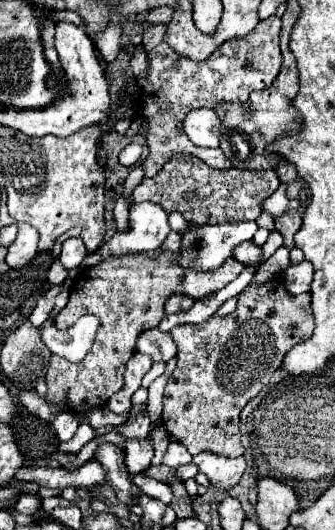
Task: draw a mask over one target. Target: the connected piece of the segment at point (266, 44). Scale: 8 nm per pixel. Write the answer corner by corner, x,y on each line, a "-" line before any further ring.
269,17
259,21
259,25
241,39
225,41
207,61
191,61
189,57
181,57
165,43
167,25
149,25
143,33
143,47
147,53
155,55
151,59
149,75
141,81
143,97
141,97
141,115
149,123
147,145
149,159
145,161
145,177
155,177
165,163
169,163
175,155
195,155
205,161
213,169
229,169
231,163
220,148
202,148
193,145
185,135
177,135
175,125
183,121
191,109
209,107
213,109
217,103
247,103
249,93
265,89
273,83
281,67
281,51
279,51
279,31
281,19

